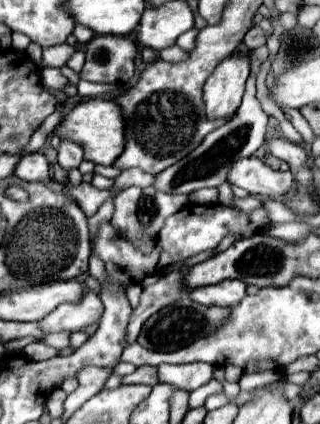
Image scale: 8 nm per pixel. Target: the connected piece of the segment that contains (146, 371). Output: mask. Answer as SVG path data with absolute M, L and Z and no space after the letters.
M141 365L141 367L135 369L135 373L121 377L121 385L135 385L135 383L145 383L145 385L159 383L157 369L151 367L151 365Z

